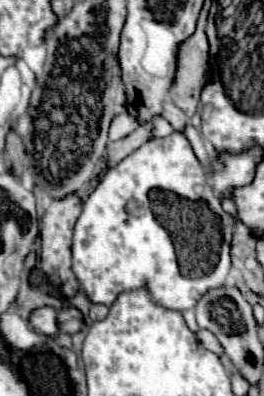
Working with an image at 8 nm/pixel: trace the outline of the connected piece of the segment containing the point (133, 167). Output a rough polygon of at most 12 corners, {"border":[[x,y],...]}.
{"border":[[181,132],[83,202],[95,304],[169,310],[227,282],[231,216]]}

